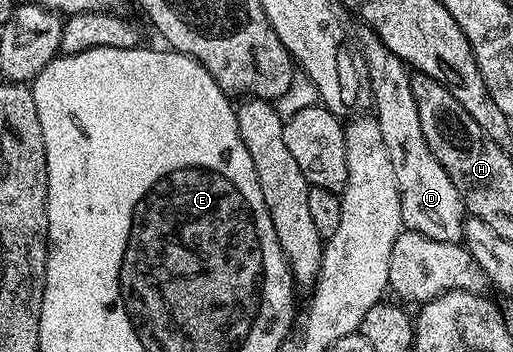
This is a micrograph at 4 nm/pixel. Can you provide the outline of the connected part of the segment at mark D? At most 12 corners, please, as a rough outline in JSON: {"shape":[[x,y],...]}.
{"shape":[[363,32],[402,226],[462,243],[468,212],[424,139],[411,68]]}

